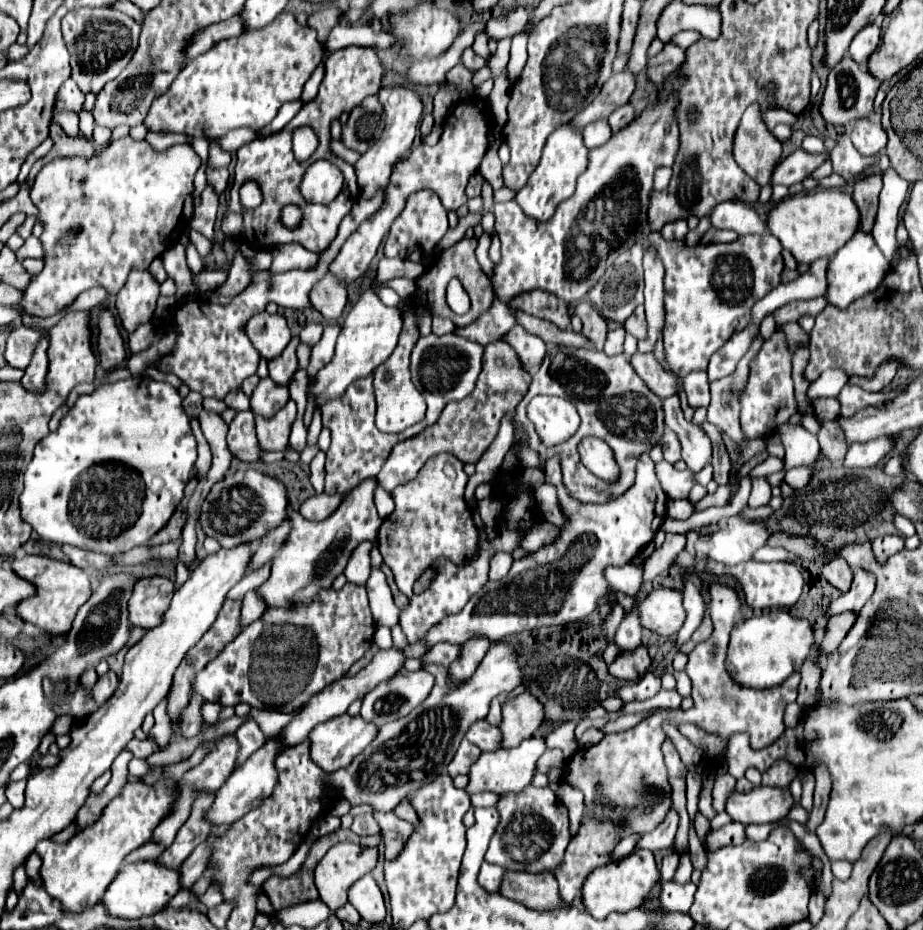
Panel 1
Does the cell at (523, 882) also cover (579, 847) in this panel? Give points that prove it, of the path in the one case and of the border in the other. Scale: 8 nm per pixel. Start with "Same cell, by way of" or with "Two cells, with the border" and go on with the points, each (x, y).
Two cells, with the border (550, 871), (554, 875), (554, 878), (557, 880), (560, 898), (562, 899), (562, 902), (566, 903), (567, 905)

